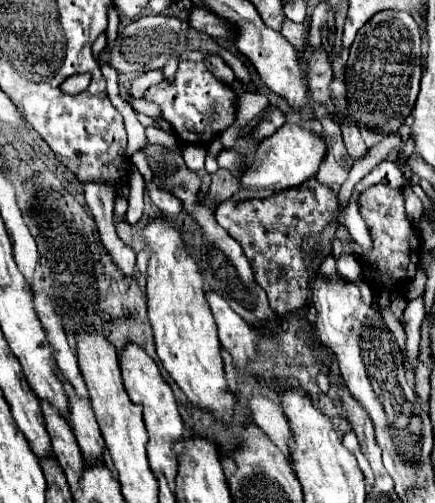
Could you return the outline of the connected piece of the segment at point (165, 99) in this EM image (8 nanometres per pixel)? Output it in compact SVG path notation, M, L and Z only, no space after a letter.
M180 62L174 84L160 82L150 86L144 98L160 106L162 118L172 126L180 142L198 146L212 144L214 138L234 122L238 108L238 94L234 88L218 80L204 62Z

